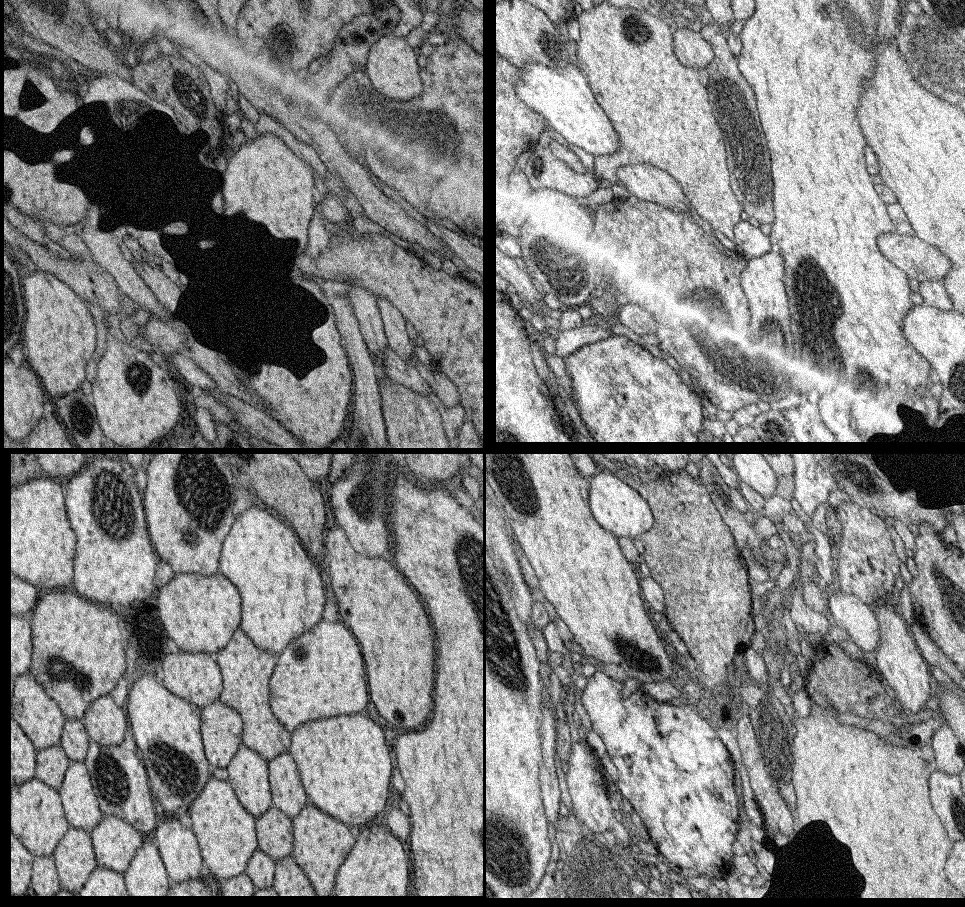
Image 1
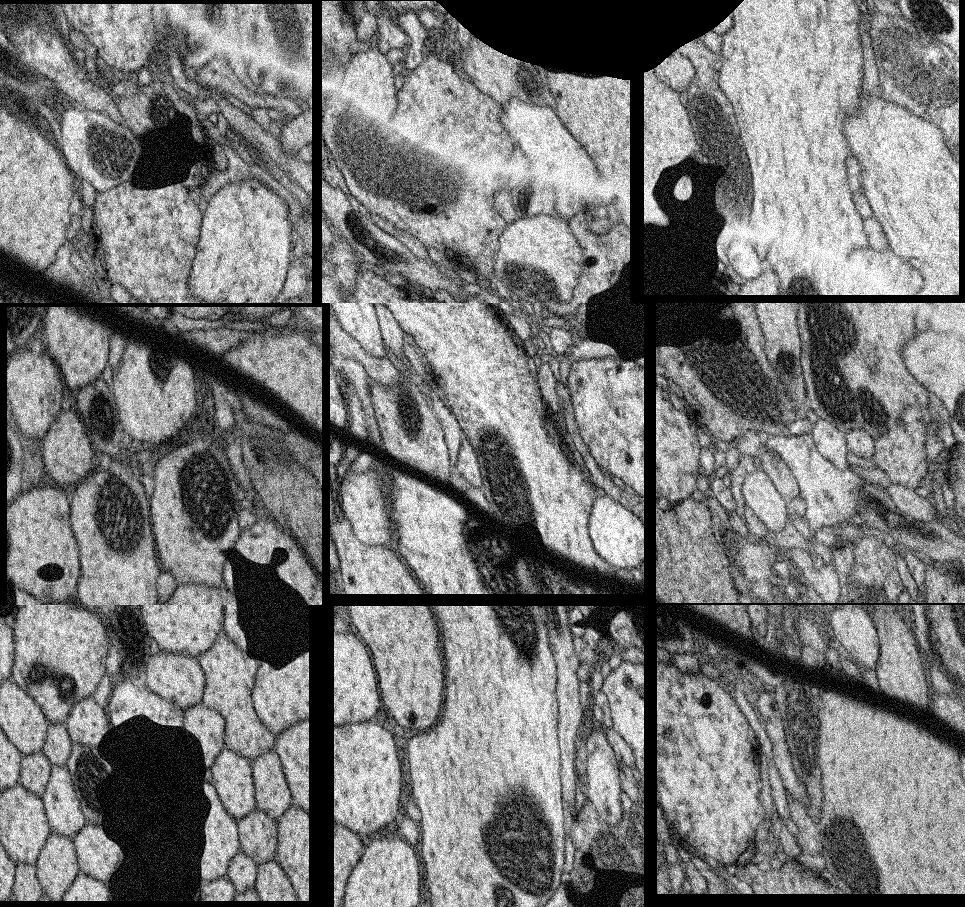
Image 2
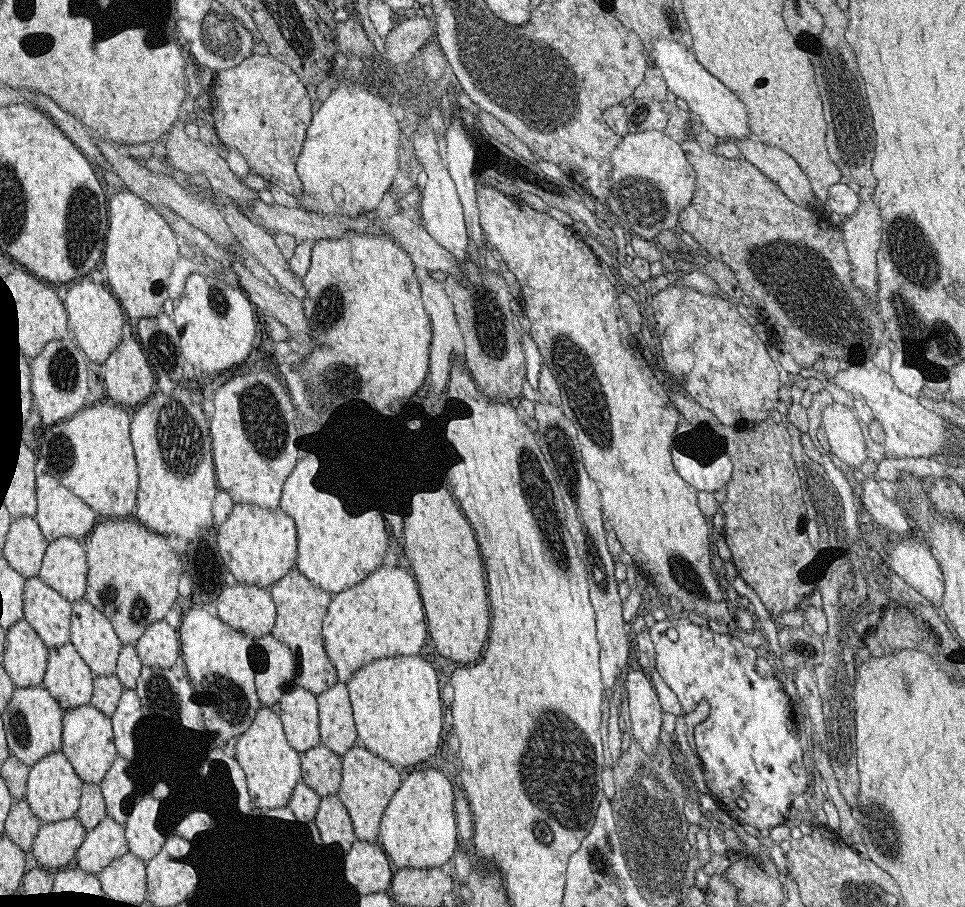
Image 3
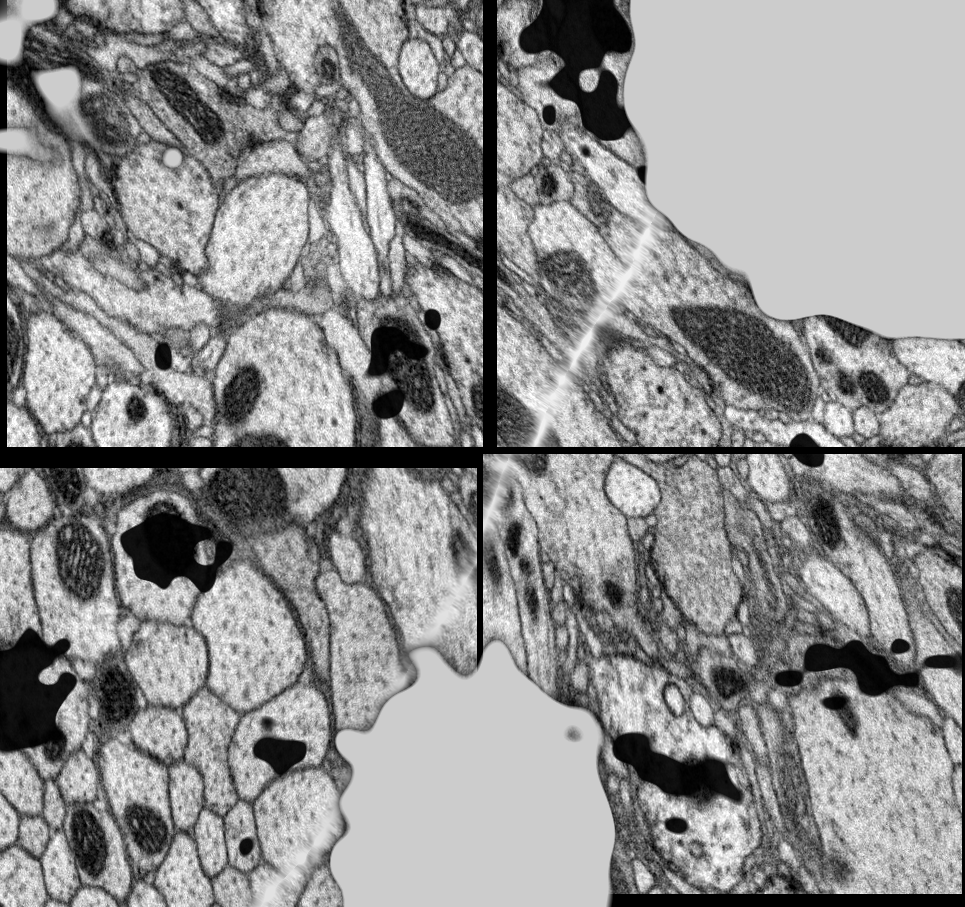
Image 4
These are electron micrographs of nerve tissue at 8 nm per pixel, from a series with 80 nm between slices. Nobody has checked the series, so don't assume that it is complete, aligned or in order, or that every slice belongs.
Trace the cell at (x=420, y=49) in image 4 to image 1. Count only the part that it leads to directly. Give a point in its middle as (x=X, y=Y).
(x=392, y=64)

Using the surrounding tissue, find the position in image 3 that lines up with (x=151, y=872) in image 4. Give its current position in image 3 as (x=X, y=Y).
(x=231, y=749)

